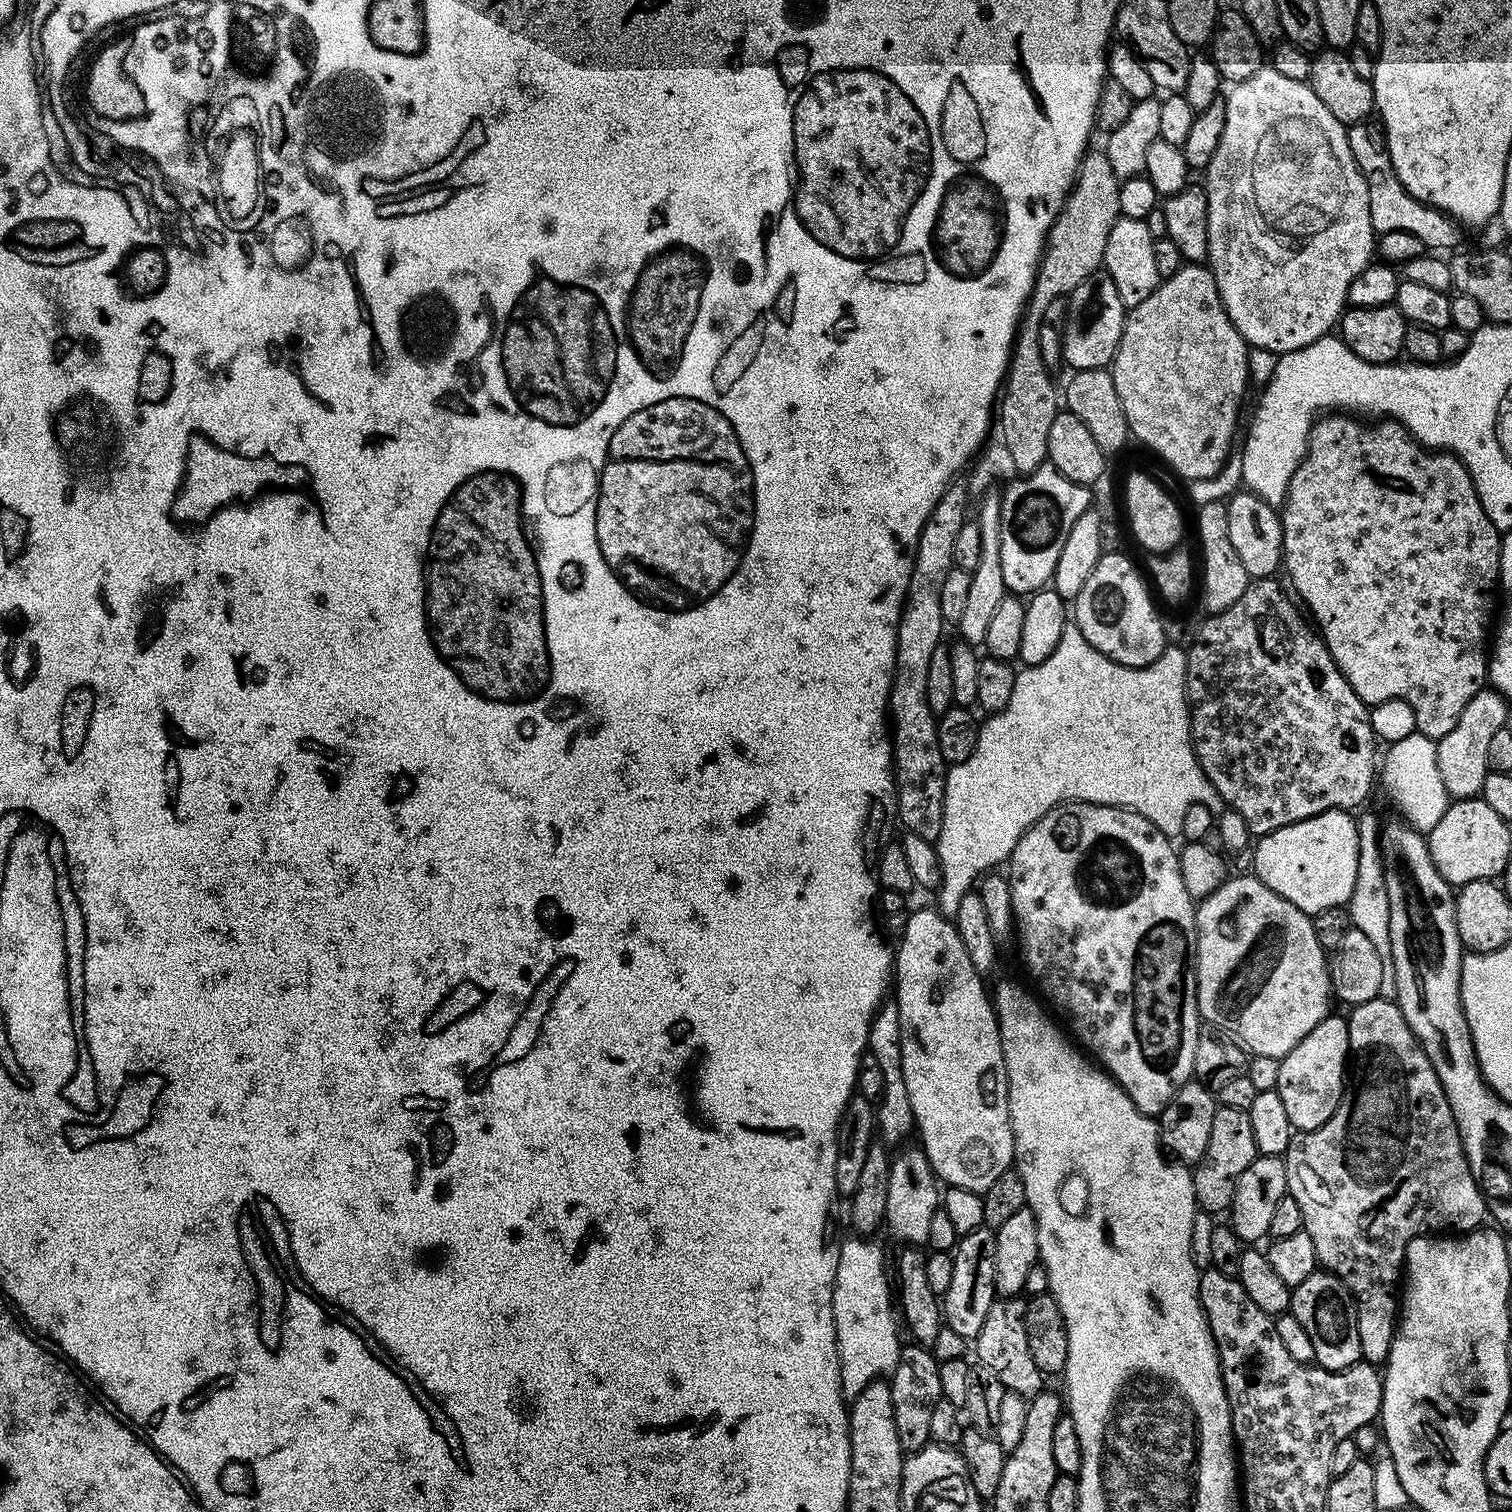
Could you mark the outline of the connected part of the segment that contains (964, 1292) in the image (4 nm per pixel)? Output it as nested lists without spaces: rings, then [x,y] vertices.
[[[982,1227],[963,1233],[952,1252],[954,1279],[950,1281],[950,1290],[942,1297],[942,1316],[950,1330],[966,1338],[975,1338],[979,1334],[993,1300],[997,1299],[994,1282],[995,1245],[995,1231]]]

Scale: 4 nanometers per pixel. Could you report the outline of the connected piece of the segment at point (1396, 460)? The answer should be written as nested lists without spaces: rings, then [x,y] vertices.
[[[1324,414],[1312,426],[1312,433],[1308,436],[1308,449],[1298,470],[1294,470],[1290,478],[1290,486],[1284,495],[1279,514],[1284,535],[1282,568],[1285,573],[1288,571],[1288,580],[1293,588],[1291,591],[1296,591],[1304,599],[1305,606],[1312,611],[1320,639],[1328,647],[1328,653],[1334,658],[1346,682],[1350,682],[1354,694],[1358,694],[1360,701],[1369,706],[1386,702],[1390,698],[1410,702],[1414,710],[1416,731],[1435,741],[1450,734],[1458,718],[1462,718],[1466,702],[1470,702],[1474,694],[1485,691],[1486,688],[1490,659],[1488,627],[1491,624],[1493,627],[1494,624],[1492,611],[1496,608],[1500,579],[1502,532],[1494,526],[1494,522],[1490,522],[1466,465],[1450,452],[1425,448],[1395,420],[1380,418],[1375,422],[1361,422],[1352,414]]]

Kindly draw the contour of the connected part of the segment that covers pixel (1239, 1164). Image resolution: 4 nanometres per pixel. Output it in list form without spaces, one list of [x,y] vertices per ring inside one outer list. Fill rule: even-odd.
[[[1217,1107],[1214,1123],[1210,1126],[1210,1143],[1206,1145],[1206,1154],[1202,1154],[1200,1161],[1191,1169],[1199,1211],[1209,1214],[1227,1213],[1232,1207],[1234,1186],[1238,1186],[1238,1178],[1242,1178],[1246,1166],[1250,1166],[1257,1155],[1250,1114],[1242,1110]]]

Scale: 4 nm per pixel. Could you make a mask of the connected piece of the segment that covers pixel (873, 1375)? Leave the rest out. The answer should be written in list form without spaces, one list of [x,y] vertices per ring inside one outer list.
[[[868,1238],[843,1241],[836,1281],[832,1291],[832,1309],[836,1327],[836,1345],[840,1359],[840,1389],[851,1402],[875,1380],[887,1377],[900,1361],[902,1340],[896,1337],[898,1316],[894,1311],[894,1292],[888,1289],[890,1276],[884,1273],[884,1256]]]

